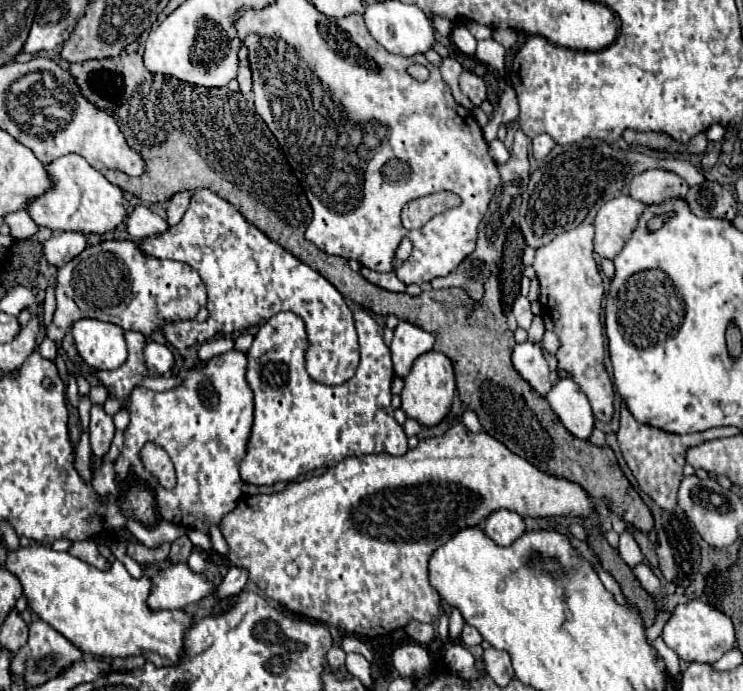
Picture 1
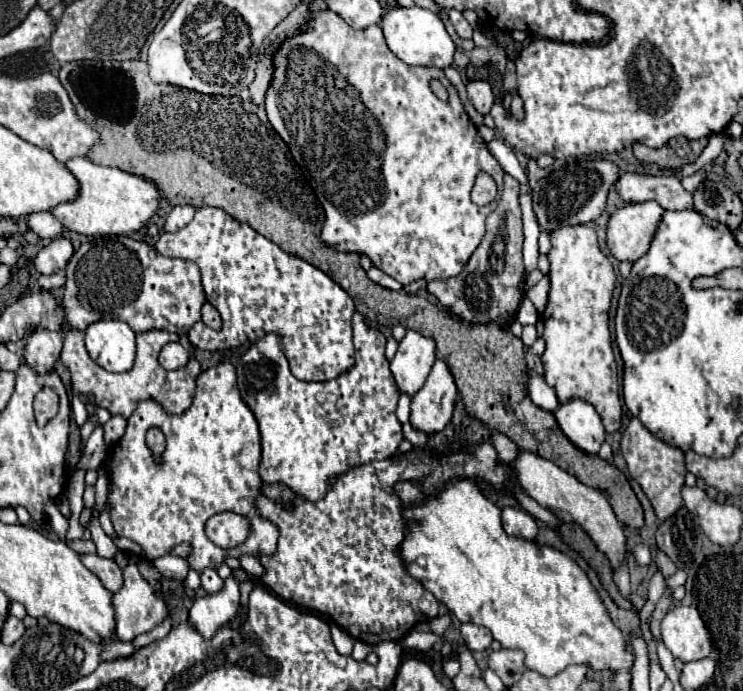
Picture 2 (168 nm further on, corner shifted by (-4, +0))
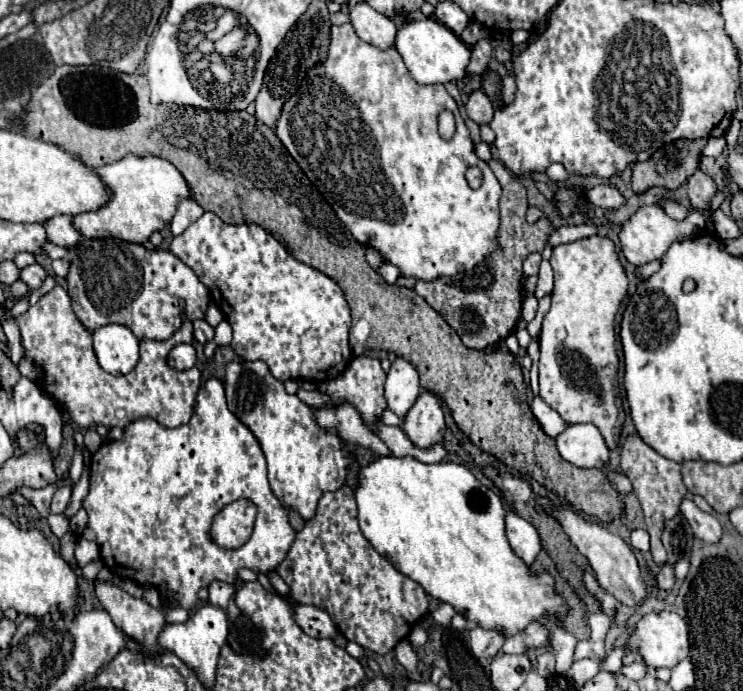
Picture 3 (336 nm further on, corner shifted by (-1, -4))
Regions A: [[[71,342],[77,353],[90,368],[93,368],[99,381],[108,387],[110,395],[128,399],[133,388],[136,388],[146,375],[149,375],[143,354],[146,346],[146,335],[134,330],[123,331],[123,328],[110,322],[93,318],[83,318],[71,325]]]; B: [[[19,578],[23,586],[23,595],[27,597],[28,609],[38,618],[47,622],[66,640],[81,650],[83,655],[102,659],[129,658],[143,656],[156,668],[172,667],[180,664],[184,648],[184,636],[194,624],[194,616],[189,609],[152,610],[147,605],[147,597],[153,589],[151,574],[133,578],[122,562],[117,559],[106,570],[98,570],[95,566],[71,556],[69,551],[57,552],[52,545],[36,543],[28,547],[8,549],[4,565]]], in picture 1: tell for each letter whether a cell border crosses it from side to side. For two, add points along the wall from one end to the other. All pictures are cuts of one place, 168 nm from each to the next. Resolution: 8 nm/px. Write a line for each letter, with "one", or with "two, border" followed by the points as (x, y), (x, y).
A: two, border (124, 331), (123, 338), (127, 348), (124, 361), (113, 369), (97, 370), (95, 372)
B: one

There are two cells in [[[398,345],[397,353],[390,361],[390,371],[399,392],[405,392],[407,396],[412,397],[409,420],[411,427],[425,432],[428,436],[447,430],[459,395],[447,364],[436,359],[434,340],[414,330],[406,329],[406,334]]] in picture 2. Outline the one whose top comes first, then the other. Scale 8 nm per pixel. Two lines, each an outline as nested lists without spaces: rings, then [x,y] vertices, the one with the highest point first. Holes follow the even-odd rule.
[[[406,329],[406,334],[398,345],[397,353],[390,361],[390,371],[399,392],[412,397],[427,381],[436,361],[436,344],[432,338]]]
[[[436,359],[427,381],[412,396],[411,427],[435,435],[449,428],[456,399],[459,398],[453,375],[443,360]]]

